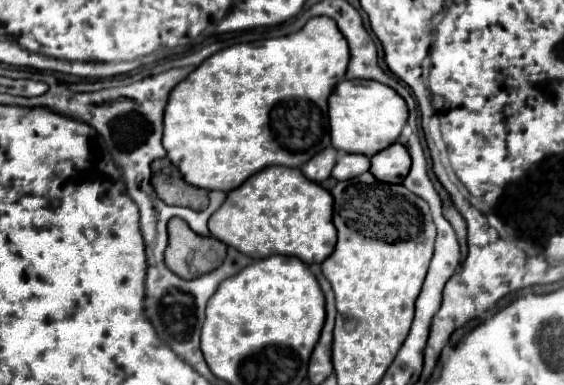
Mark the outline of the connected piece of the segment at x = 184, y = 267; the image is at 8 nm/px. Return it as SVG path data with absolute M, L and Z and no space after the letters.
M172 218L168 222L168 236L170 236L170 242L166 248L166 266L180 278L192 280L200 274L206 274L206 272L218 268L222 264L222 260L226 258L228 246L224 242L220 242L218 238L212 238L212 236L196 234L182 218Z

